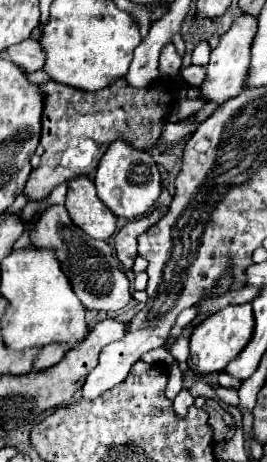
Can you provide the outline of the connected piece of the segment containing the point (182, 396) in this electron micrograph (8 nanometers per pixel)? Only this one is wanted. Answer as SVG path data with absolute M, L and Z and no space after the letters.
M182 389L177 398L173 400L173 408L175 408L175 414L177 418L185 418L185 410L189 410L189 406L193 404L193 396L188 390Z

